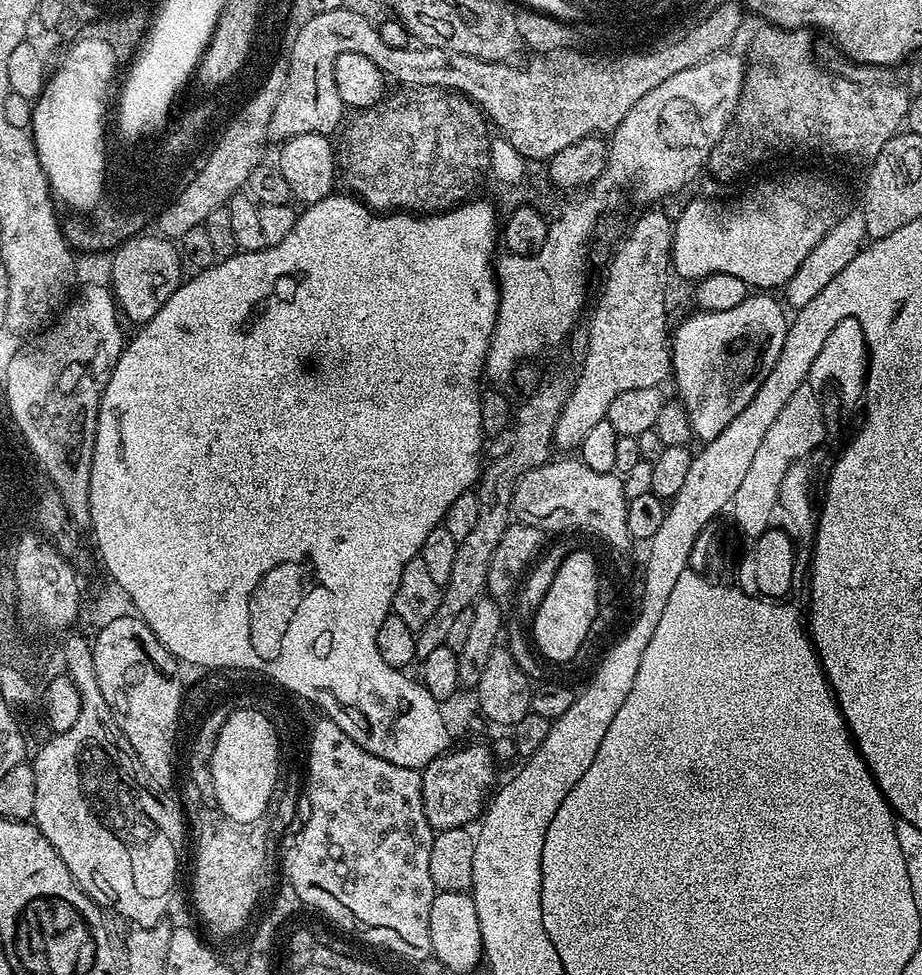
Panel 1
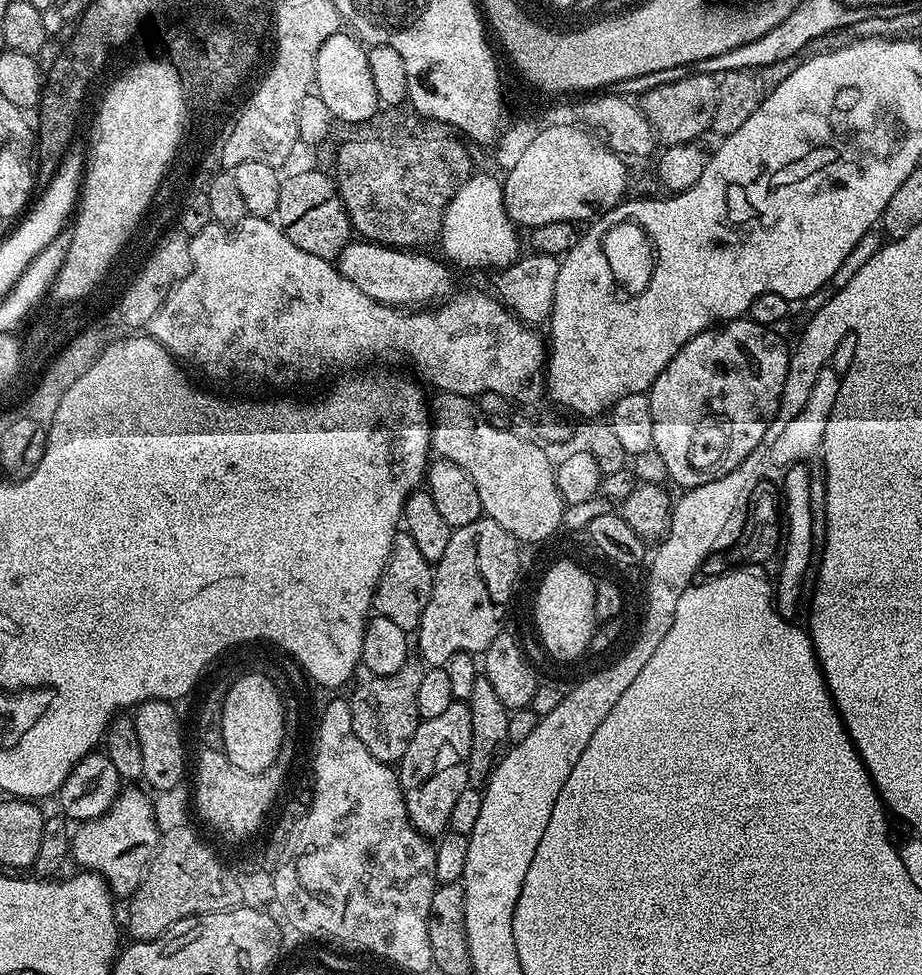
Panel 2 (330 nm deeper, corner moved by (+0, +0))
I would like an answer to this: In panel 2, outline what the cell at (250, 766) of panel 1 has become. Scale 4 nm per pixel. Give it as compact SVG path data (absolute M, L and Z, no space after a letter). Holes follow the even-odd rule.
M248 676L240 684L232 687L232 696L228 696L224 707L224 737L226 752L230 762L240 764L242 770L263 770L272 756L276 756L276 747L280 745L280 700L272 692L272 684L260 676Z

